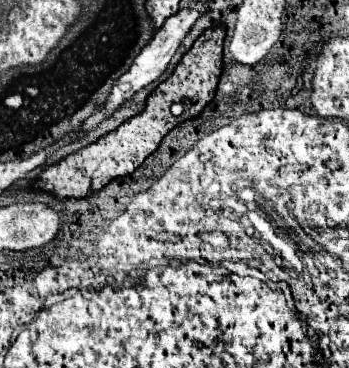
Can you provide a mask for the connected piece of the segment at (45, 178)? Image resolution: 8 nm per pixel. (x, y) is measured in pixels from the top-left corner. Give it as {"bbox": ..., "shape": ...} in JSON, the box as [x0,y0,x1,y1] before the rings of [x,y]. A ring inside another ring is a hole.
{"bbox":[34,25,224,197],"shape":[[[214,25],[206,29],[192,45],[192,49],[180,59],[174,73],[162,81],[154,93],[146,99],[146,107],[136,117],[124,121],[118,129],[110,131],[108,135],[100,137],[92,145],[64,157],[62,161],[50,165],[34,183],[36,187],[44,191],[52,191],[58,197],[86,197],[94,191],[100,191],[108,181],[116,177],[124,177],[132,173],[136,167],[142,165],[142,161],[154,153],[162,141],[162,137],[176,127],[178,123],[198,117],[200,111],[212,101],[218,75],[222,71],[222,43],[224,43],[224,27]],[[174,103],[180,103],[184,111],[180,115],[172,115],[170,107]]]}

